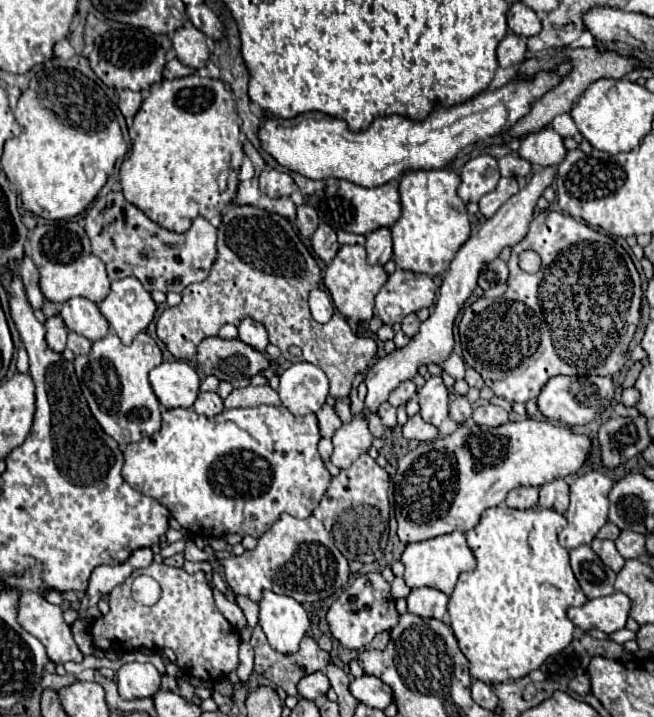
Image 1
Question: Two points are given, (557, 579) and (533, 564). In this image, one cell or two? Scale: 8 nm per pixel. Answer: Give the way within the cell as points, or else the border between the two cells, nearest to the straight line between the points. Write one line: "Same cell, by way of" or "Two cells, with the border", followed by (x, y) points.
Same cell, by way of (546, 570)

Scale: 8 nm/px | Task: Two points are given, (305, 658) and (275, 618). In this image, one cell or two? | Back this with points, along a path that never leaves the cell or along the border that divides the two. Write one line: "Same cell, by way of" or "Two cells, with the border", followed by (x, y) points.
Two cells, with the border (259, 623), (266, 634), (271, 648), (283, 654), (294, 654), (294, 651), (298, 651), (301, 640), (310, 634)

